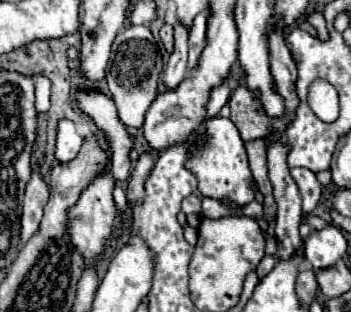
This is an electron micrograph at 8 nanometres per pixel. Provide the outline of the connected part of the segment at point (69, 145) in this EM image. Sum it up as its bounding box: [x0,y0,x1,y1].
[54,119,82,161]

